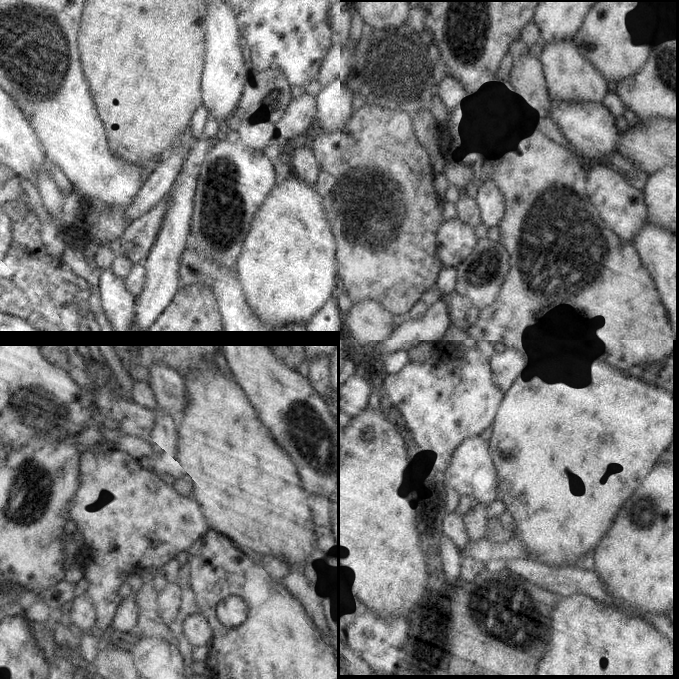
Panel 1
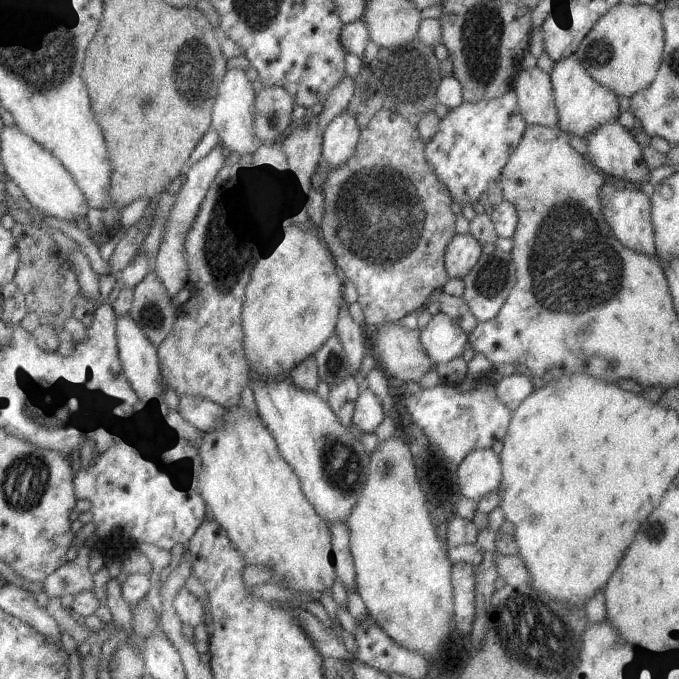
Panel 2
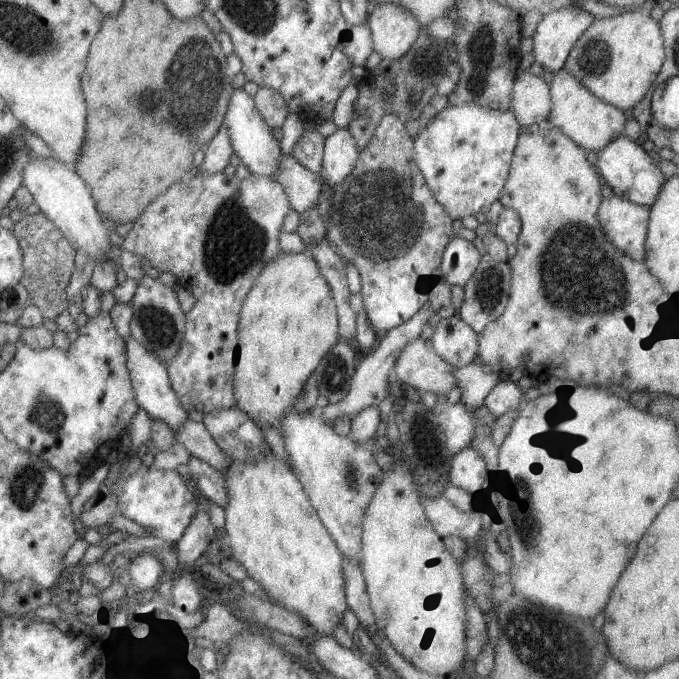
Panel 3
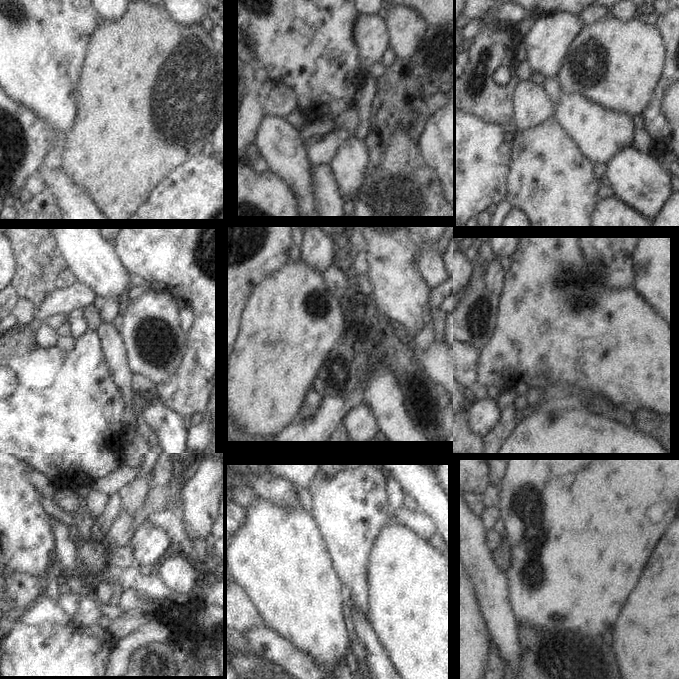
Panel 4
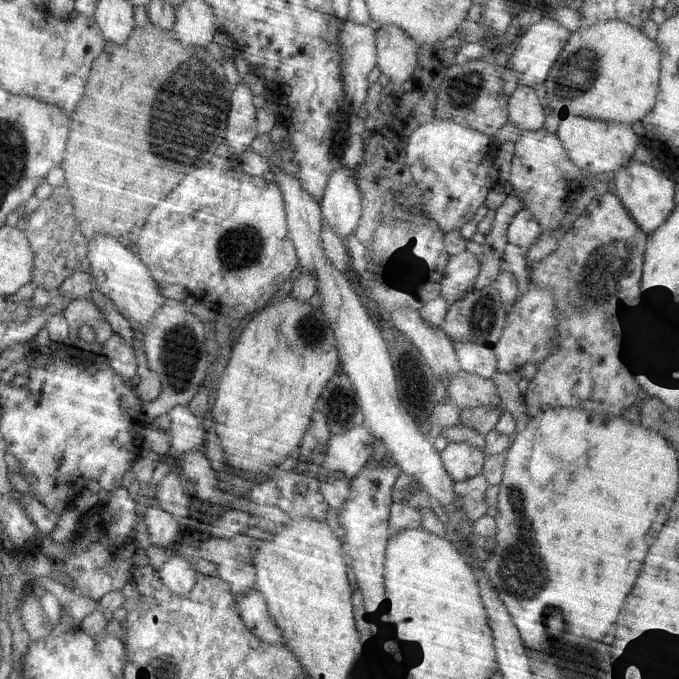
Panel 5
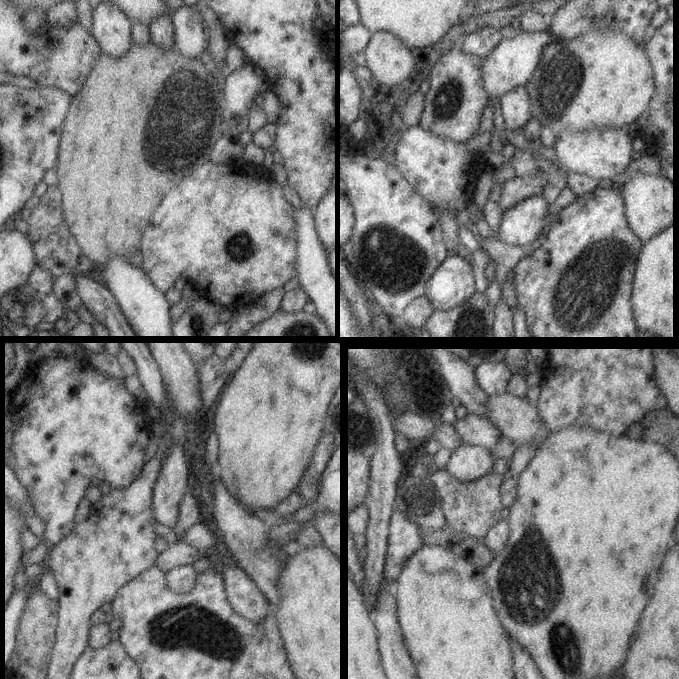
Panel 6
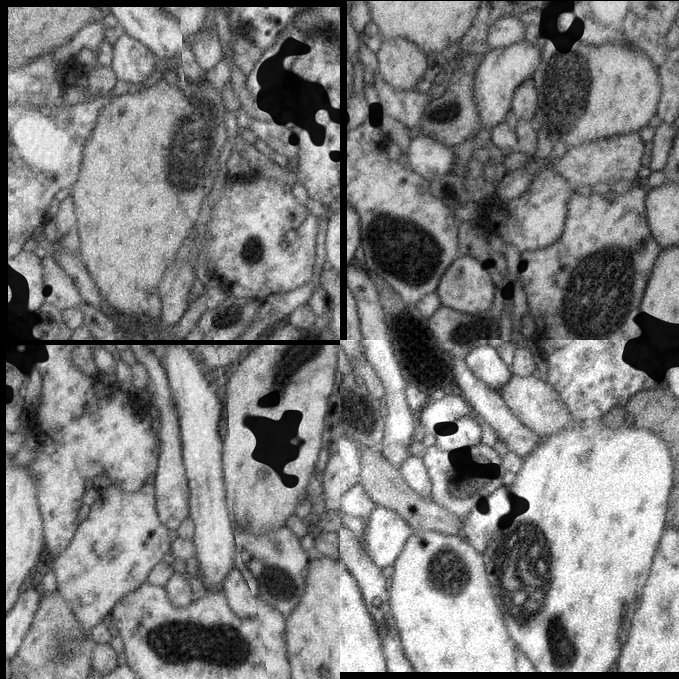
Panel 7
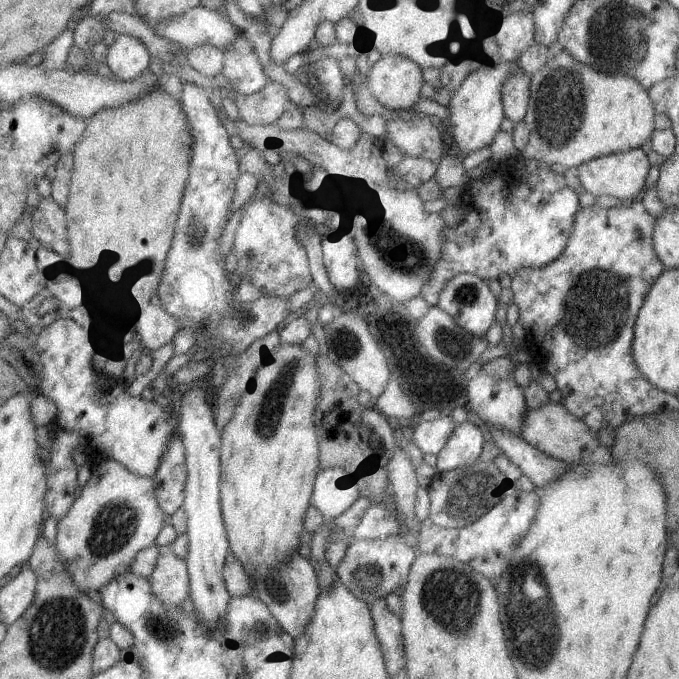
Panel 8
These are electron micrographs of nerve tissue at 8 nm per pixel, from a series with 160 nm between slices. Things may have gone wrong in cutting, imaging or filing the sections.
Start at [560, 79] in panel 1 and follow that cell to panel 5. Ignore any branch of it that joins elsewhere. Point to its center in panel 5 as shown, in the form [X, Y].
[595, 146]

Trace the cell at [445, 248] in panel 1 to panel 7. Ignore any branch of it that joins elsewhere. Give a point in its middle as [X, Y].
[466, 286]

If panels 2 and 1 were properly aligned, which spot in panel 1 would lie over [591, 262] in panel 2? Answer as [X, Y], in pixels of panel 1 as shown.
[581, 256]

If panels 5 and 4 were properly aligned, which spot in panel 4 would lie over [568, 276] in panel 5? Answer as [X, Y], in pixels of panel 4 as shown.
[558, 287]

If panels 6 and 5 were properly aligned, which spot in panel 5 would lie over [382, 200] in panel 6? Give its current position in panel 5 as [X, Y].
[389, 203]

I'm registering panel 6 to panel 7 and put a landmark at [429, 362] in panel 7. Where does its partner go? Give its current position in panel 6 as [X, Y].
[438, 387]

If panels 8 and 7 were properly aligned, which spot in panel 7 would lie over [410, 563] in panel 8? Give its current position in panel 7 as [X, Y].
[409, 547]

